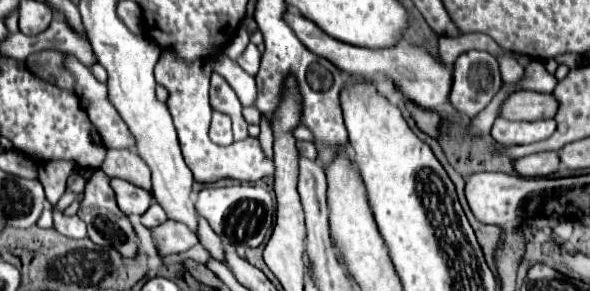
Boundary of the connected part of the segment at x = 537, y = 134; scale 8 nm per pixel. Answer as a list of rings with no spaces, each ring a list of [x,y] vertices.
[[[497,118],[491,136],[495,142],[503,146],[521,146],[547,140],[555,132],[555,120],[539,120],[539,122],[513,122],[505,118]]]

